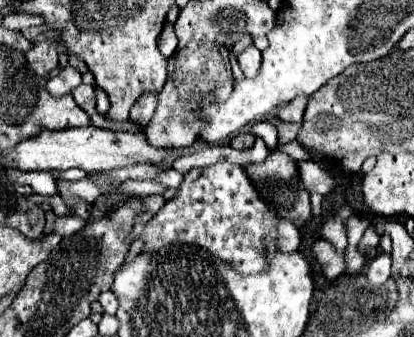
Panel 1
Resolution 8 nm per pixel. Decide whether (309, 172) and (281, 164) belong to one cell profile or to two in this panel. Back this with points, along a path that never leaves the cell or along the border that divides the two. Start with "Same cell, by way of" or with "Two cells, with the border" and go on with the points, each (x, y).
Two cells, with the border (296, 162), (298, 164), (297, 170), (301, 184), (305, 187), (305, 190), (308, 190), (310, 193)

